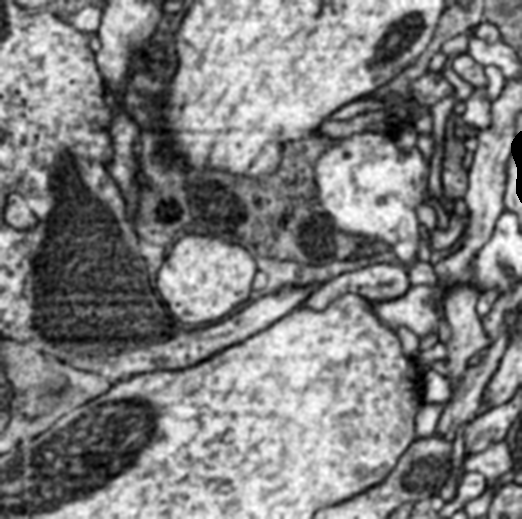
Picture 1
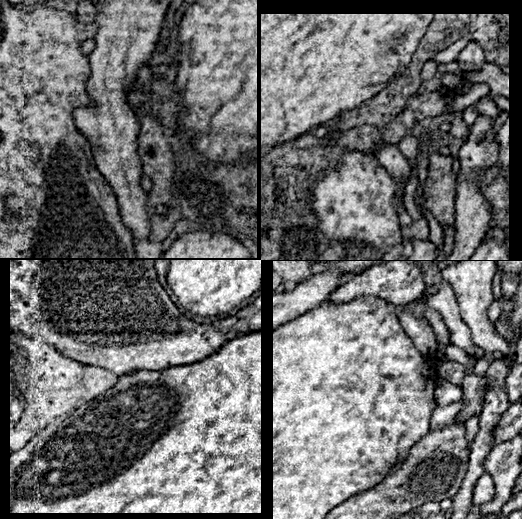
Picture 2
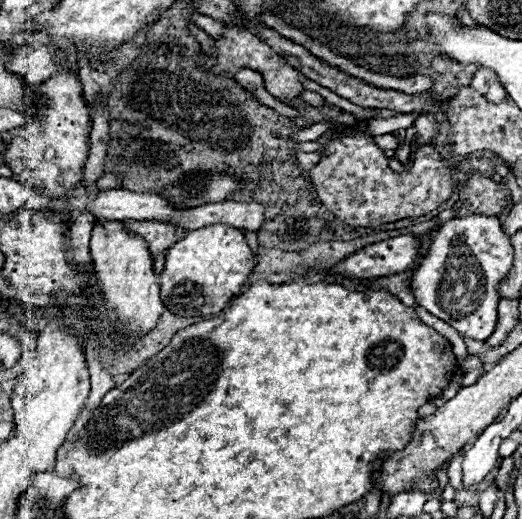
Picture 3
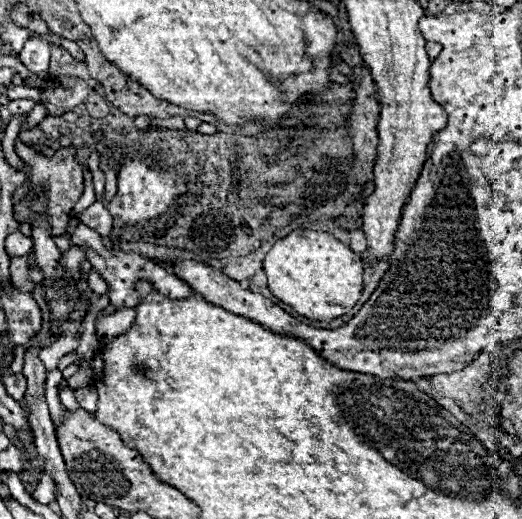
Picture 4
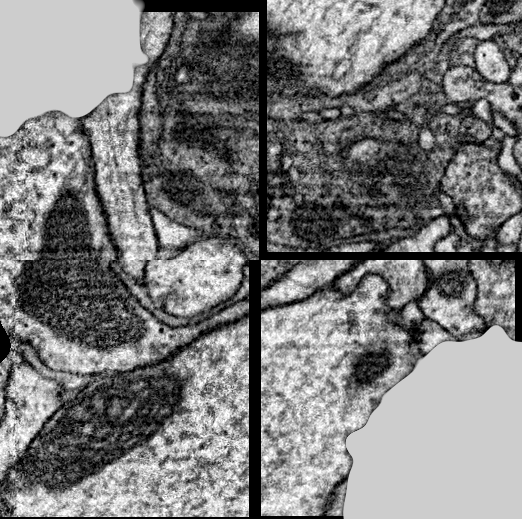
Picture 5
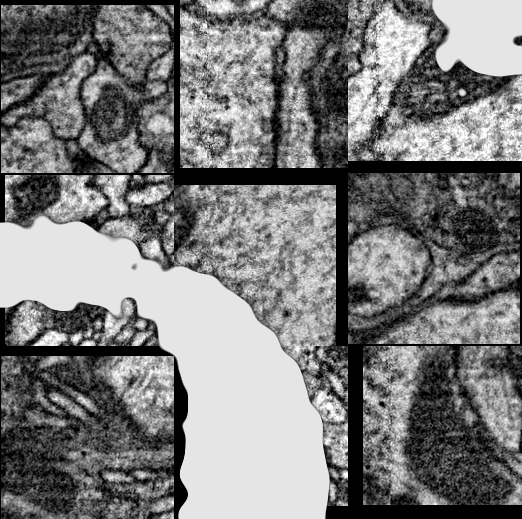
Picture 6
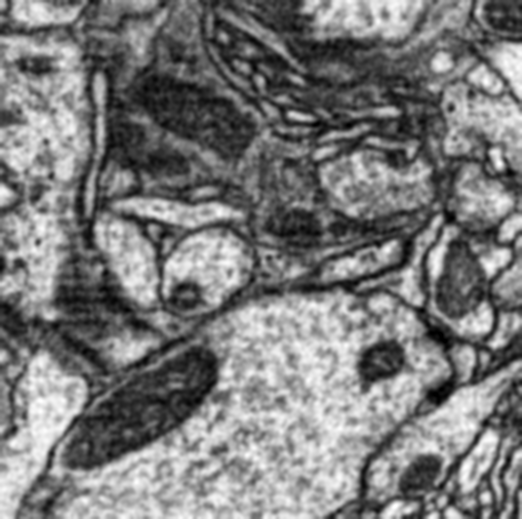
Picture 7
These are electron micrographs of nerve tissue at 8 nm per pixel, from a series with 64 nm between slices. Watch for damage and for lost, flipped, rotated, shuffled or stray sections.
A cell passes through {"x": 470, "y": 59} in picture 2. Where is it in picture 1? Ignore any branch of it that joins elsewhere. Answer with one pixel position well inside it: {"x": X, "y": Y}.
{"x": 487, "y": 32}

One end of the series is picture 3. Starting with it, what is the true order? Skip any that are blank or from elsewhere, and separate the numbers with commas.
3, 7, 6, 5, 4, 2, 1

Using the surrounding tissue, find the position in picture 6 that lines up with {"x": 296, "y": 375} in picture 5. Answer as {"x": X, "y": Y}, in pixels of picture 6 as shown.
{"x": 290, "y": 218}

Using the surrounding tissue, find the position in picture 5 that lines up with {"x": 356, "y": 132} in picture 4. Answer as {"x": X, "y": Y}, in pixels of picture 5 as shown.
{"x": 162, "y": 143}

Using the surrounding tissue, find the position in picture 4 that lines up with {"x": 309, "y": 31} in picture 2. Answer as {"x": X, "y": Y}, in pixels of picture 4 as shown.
{"x": 199, "y": 17}

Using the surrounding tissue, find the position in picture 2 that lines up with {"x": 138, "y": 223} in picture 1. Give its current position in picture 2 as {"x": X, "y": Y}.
{"x": 134, "y": 221}

